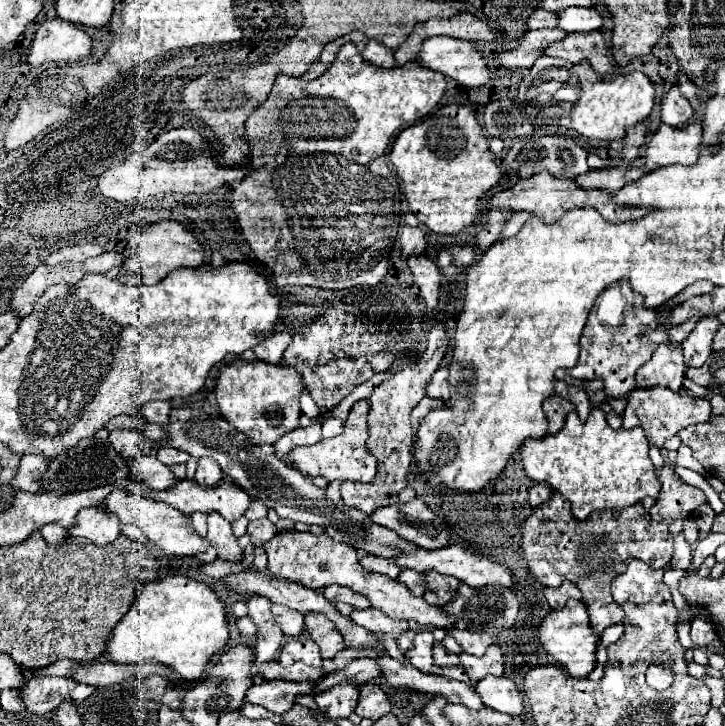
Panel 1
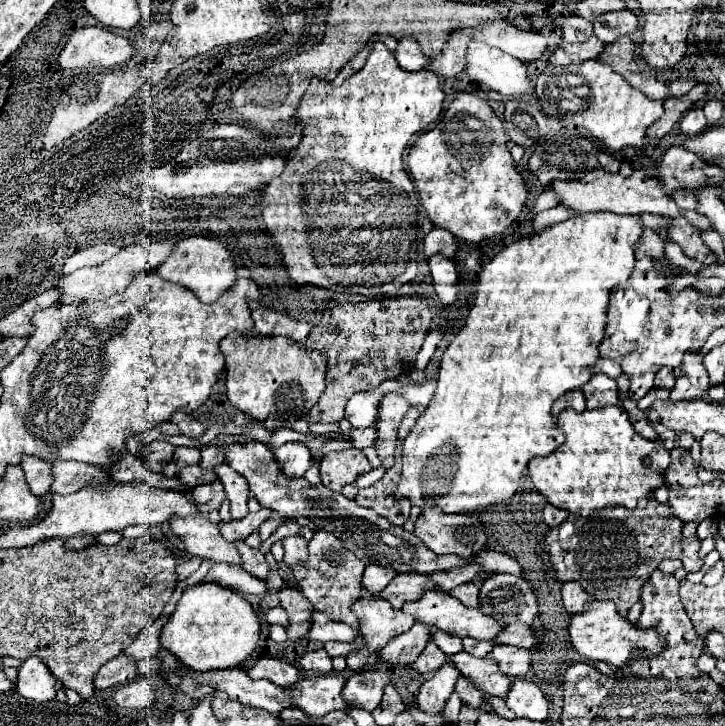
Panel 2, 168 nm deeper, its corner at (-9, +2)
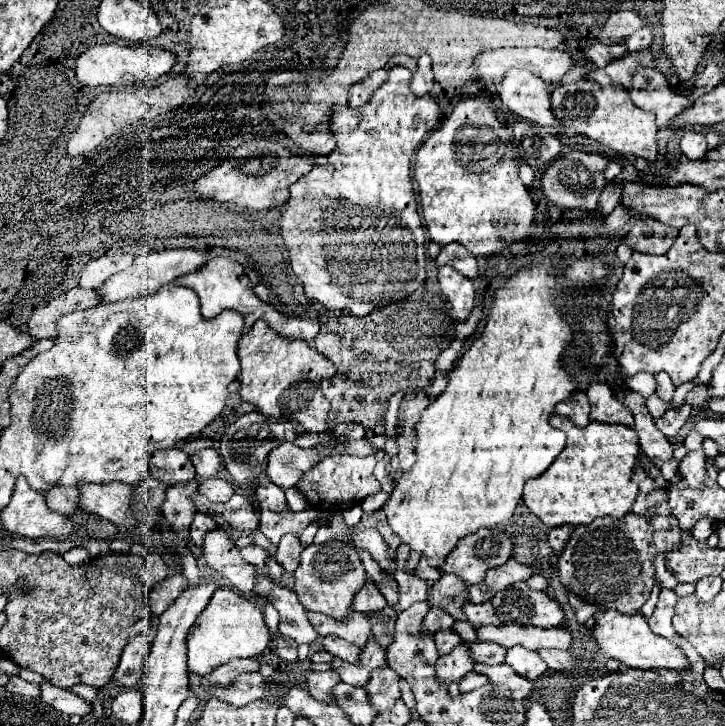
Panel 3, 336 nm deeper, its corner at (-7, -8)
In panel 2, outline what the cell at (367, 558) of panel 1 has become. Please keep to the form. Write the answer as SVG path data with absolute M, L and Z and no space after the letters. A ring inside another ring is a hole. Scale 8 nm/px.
M368 564L366 570L364 570L364 590L368 594L376 594L376 592L382 592L394 578L398 576L398 572L390 570L390 568L382 568L382 566L376 566L376 564Z

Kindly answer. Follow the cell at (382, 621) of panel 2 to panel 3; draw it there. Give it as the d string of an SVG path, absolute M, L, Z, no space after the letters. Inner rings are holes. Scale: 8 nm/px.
M370 640L362 650L362 656L360 656L358 664L354 664L354 666L360 666L366 672L372 672L374 668L384 668L386 666L386 656L384 656L382 646L378 646L374 640Z

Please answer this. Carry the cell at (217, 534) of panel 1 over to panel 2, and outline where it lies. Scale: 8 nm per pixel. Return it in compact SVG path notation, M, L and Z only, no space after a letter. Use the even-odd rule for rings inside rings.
M236 542L236 548L238 552L242 554L242 562L244 562L244 570L250 572L252 576L260 578L260 580L266 580L268 578L268 572L270 572L270 564L266 562L264 554L250 548L246 542Z

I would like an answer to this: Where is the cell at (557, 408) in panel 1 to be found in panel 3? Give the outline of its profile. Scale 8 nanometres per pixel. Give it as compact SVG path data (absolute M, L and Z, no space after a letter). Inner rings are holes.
M582 390L576 392L572 398L560 402L554 412L560 414L560 416L570 418L572 424L576 424L578 428L584 428L590 422L590 418L588 418L590 404L588 404L588 398L586 398L586 394Z

